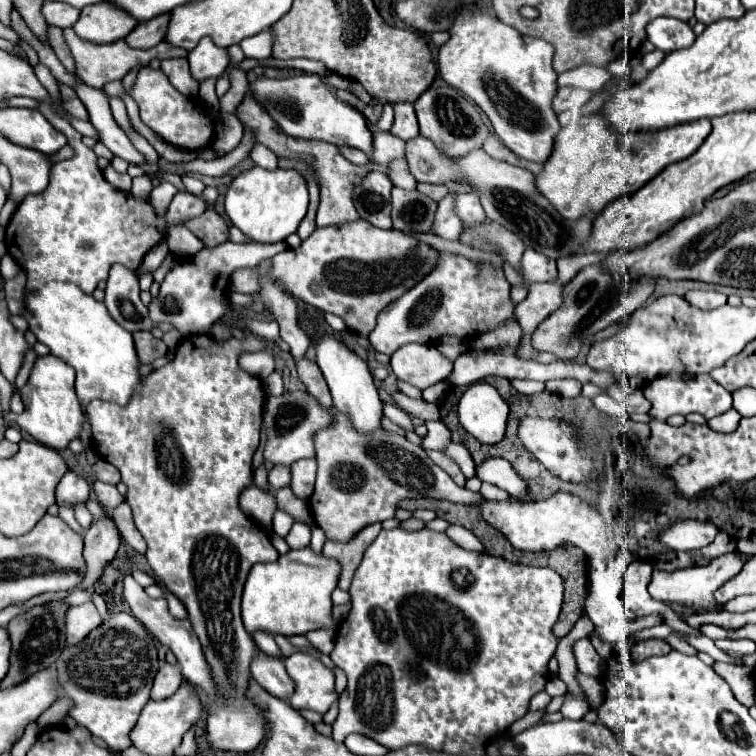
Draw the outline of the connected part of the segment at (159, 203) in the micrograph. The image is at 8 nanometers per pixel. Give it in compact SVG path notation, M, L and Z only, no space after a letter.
M161 182L157 188L151 190L151 196L149 196L149 204L155 208L155 212L165 212L169 208L169 202L171 198L177 194L177 188L169 182Z

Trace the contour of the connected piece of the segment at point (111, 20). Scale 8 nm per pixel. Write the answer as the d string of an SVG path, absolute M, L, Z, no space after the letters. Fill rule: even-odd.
M107 2L91 4L81 10L79 20L73 26L73 32L93 44L109 44L123 40L137 26L135 18L123 14L117 6Z

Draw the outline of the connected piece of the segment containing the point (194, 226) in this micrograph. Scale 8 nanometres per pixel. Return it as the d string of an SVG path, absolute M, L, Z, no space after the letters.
M205 210L201 216L189 218L183 224L209 248L227 240L227 222L215 210Z

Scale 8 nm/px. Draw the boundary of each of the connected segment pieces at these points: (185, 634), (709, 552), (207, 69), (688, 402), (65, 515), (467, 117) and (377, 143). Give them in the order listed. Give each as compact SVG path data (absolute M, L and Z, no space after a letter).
M125 576L123 580L123 602L129 604L133 616L165 646L171 648L171 652L175 654L177 658L177 664L181 668L181 674L183 678L187 678L191 684L197 684L201 686L209 696L215 694L215 686L211 682L211 674L207 670L207 662L203 658L203 652L201 652L201 646L199 646L199 640L195 638L195 632L191 630L191 624L187 620L175 620L169 612L167 612L167 600L165 598L149 598L143 588L131 578L131 576Z
M719 532L717 538L715 538L715 542L713 542L711 546L707 546L707 550L699 550L699 554L709 556L709 558L717 558L717 556L721 556L721 554L735 552L735 550L737 550L735 542L733 542L725 532Z
M203 38L195 50L187 56L191 66L191 76L197 82L203 82L207 78L219 78L225 68L229 66L229 56L225 48L219 48L211 42L211 38Z
M667 374L655 378L651 384L643 388L643 394L651 402L651 410L647 412L655 420L667 420L673 414L689 414L699 412L707 420L725 414L731 408L731 392L727 392L719 382L715 382L709 374L699 376L681 376L681 374Z
M63 506L63 508L59 508L59 516L77 532L77 534L85 534L85 530L77 524L77 520L75 520L75 516L73 516L73 508L69 508L69 506Z
M431 86L429 90L425 90L419 96L419 100L413 106L415 106L417 120L419 120L419 132L425 138L433 140L435 146L439 146L439 150L443 150L443 154L447 154L449 158L459 158L459 156L467 154L467 150L481 148L483 140L489 134L487 126L483 124L479 112L475 108L475 104L471 104L455 88Z
M373 132L373 142L371 142L371 162L377 164L387 164L391 158L401 158L405 156L403 150L405 142L395 138L391 132Z

